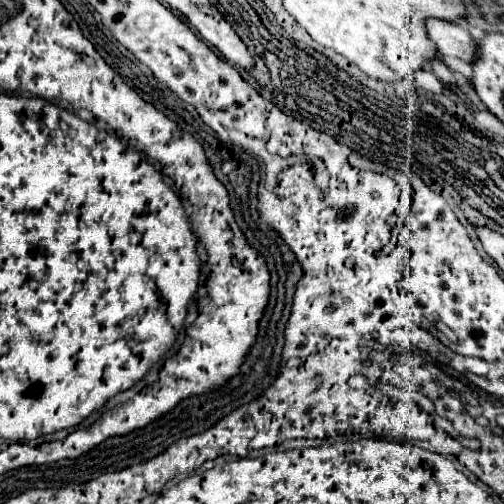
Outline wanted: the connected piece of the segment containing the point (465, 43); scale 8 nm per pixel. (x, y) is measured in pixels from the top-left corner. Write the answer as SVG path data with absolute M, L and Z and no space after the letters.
M431 18L427 20L427 32L429 38L437 44L441 54L457 56L467 64L475 60L475 38L471 36L471 32L463 30L461 26Z

